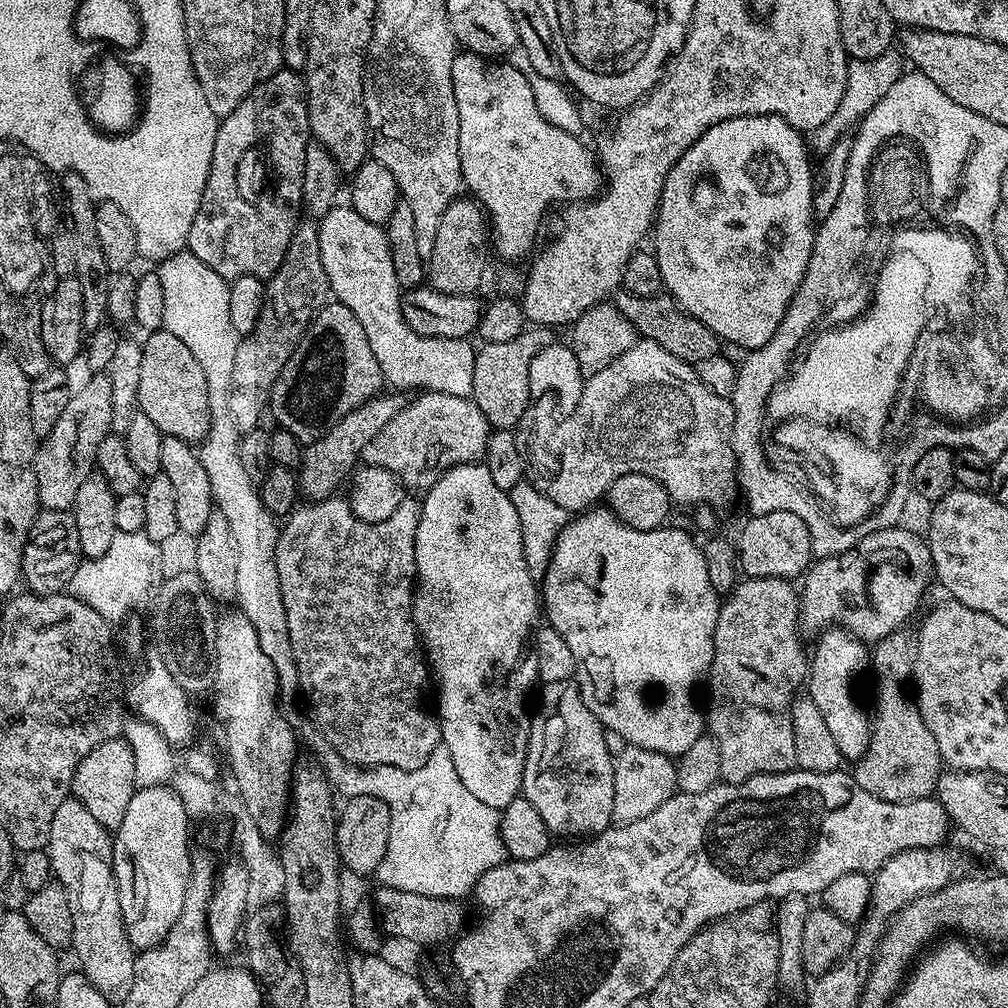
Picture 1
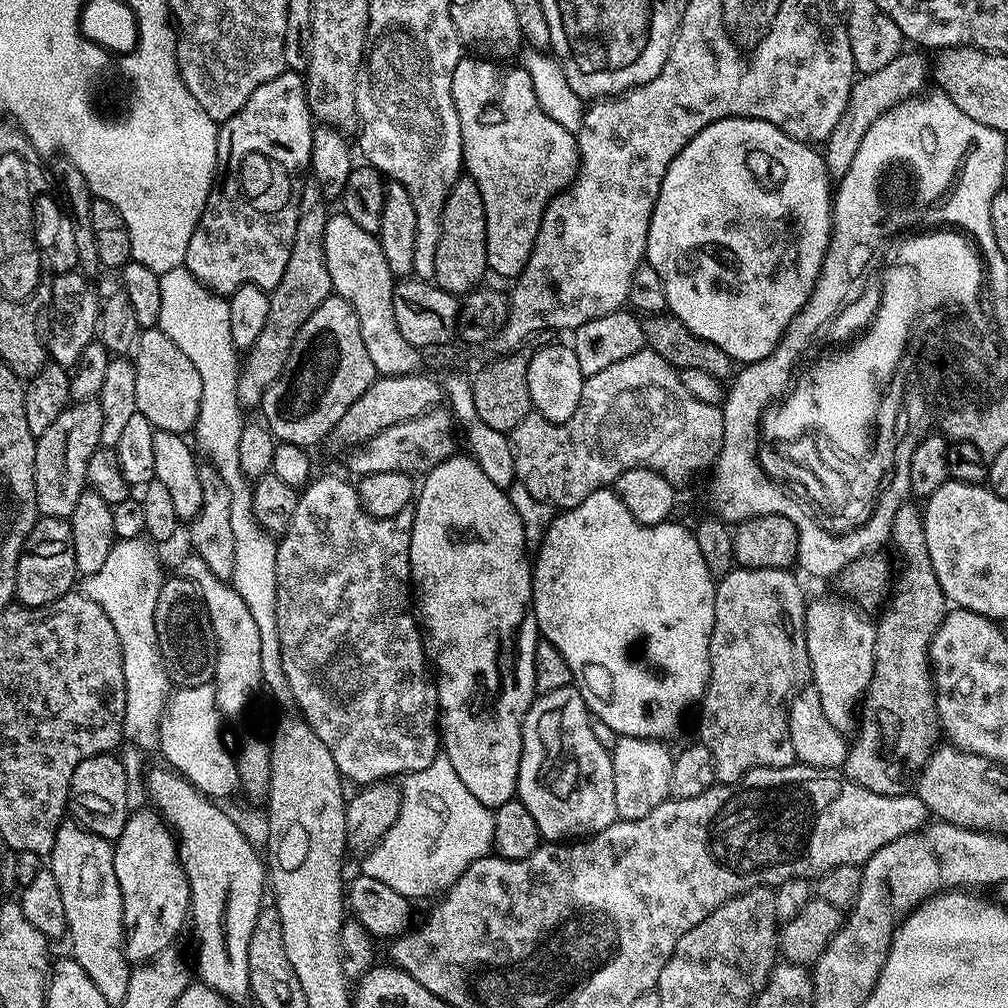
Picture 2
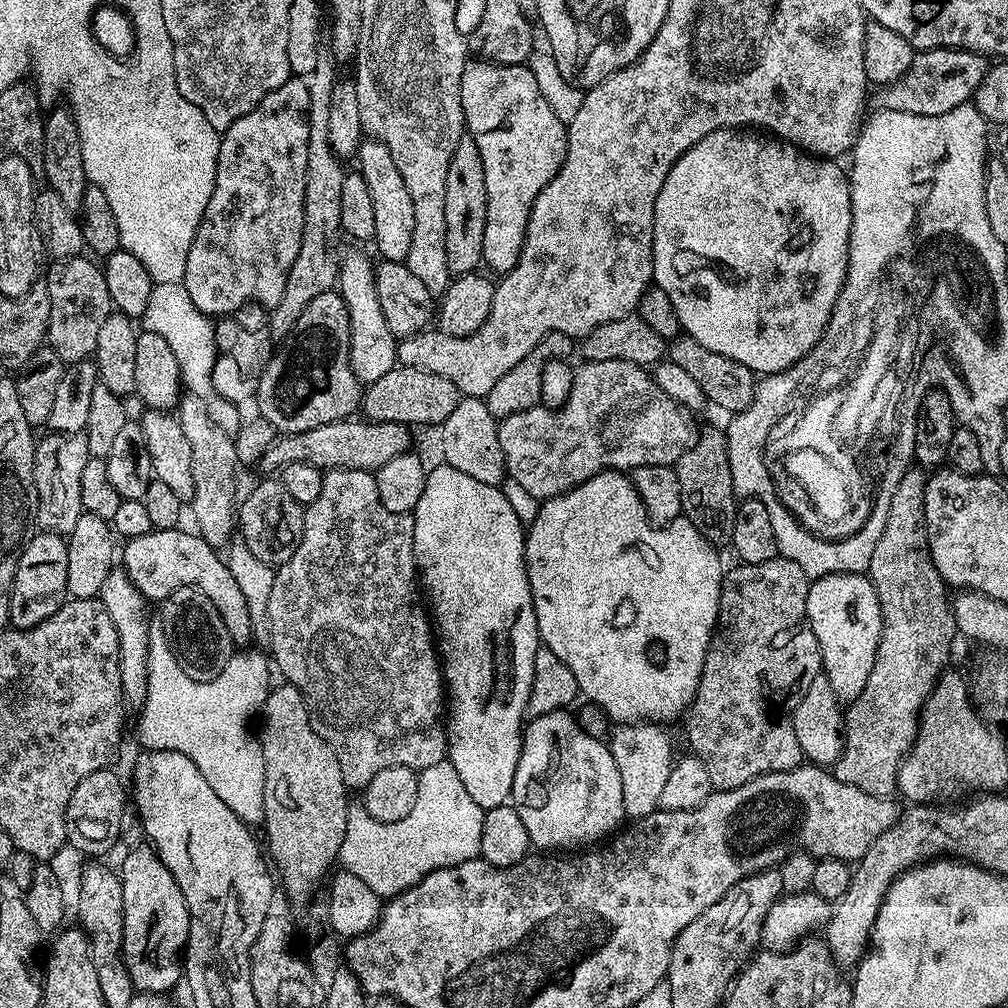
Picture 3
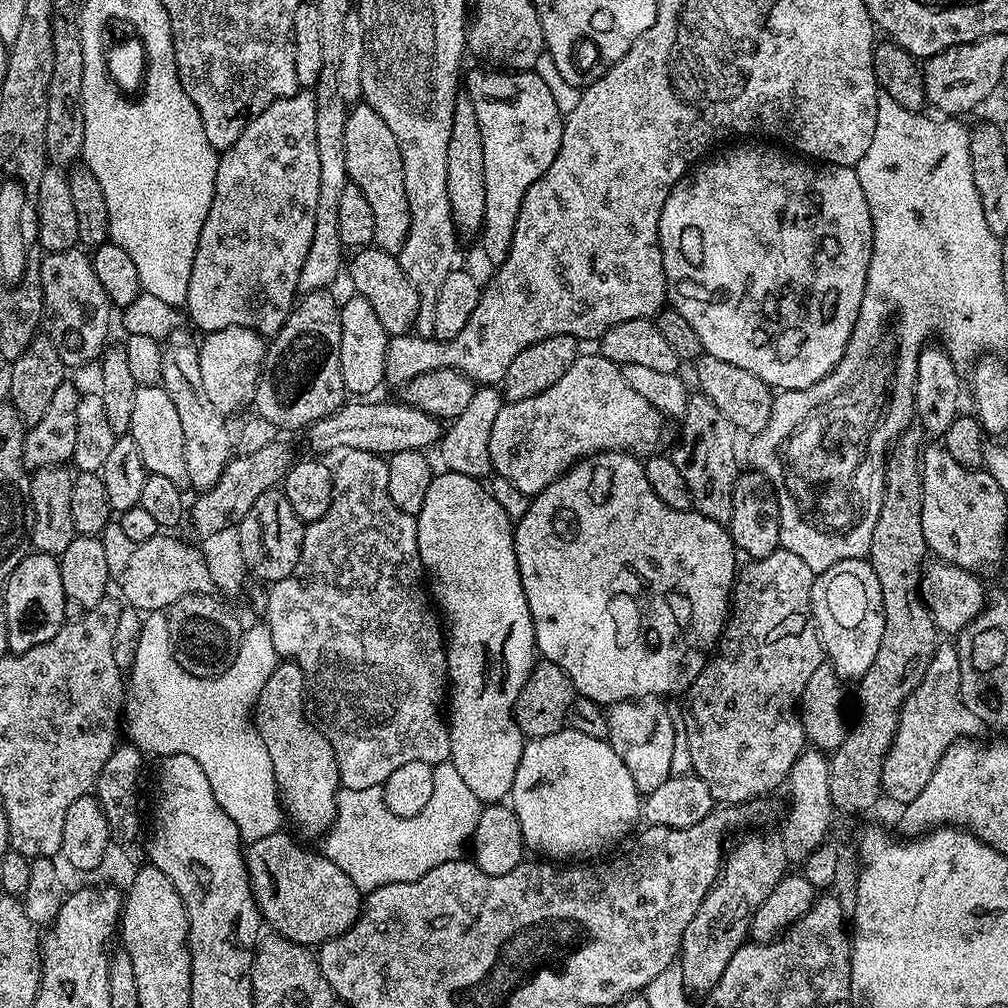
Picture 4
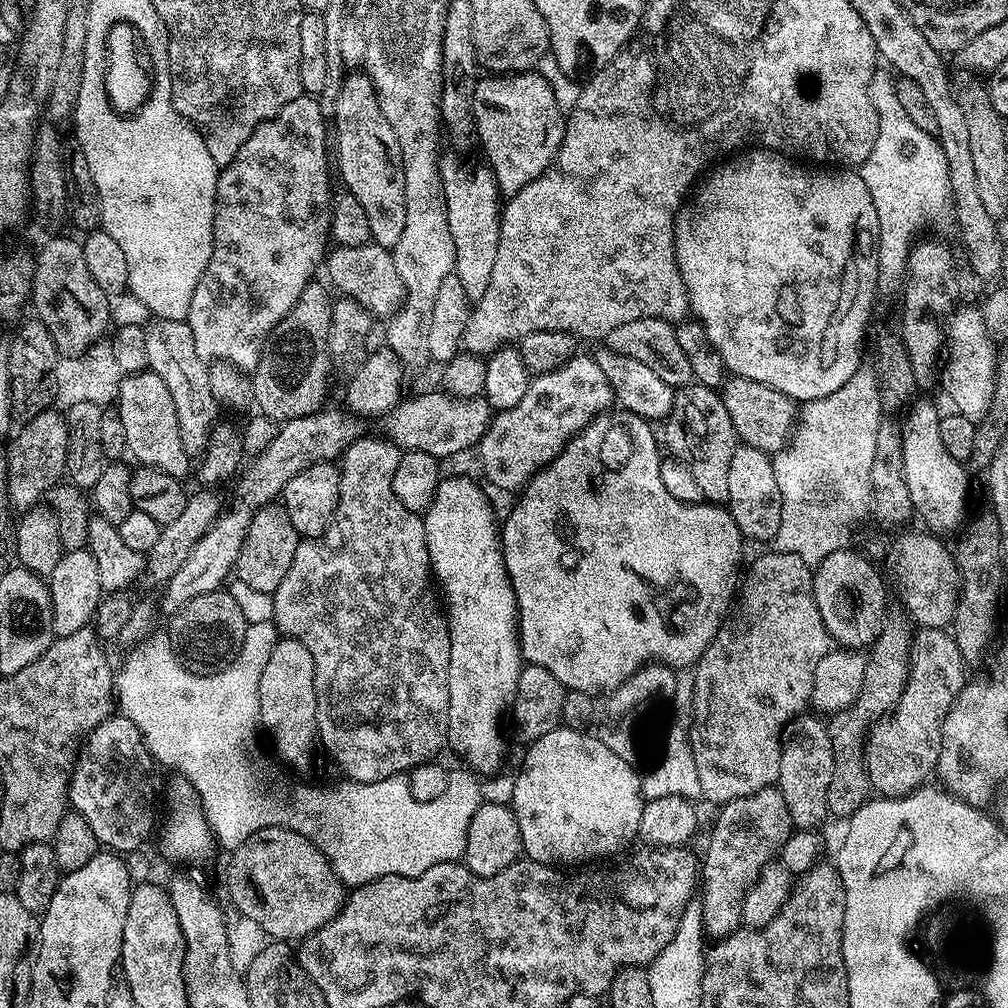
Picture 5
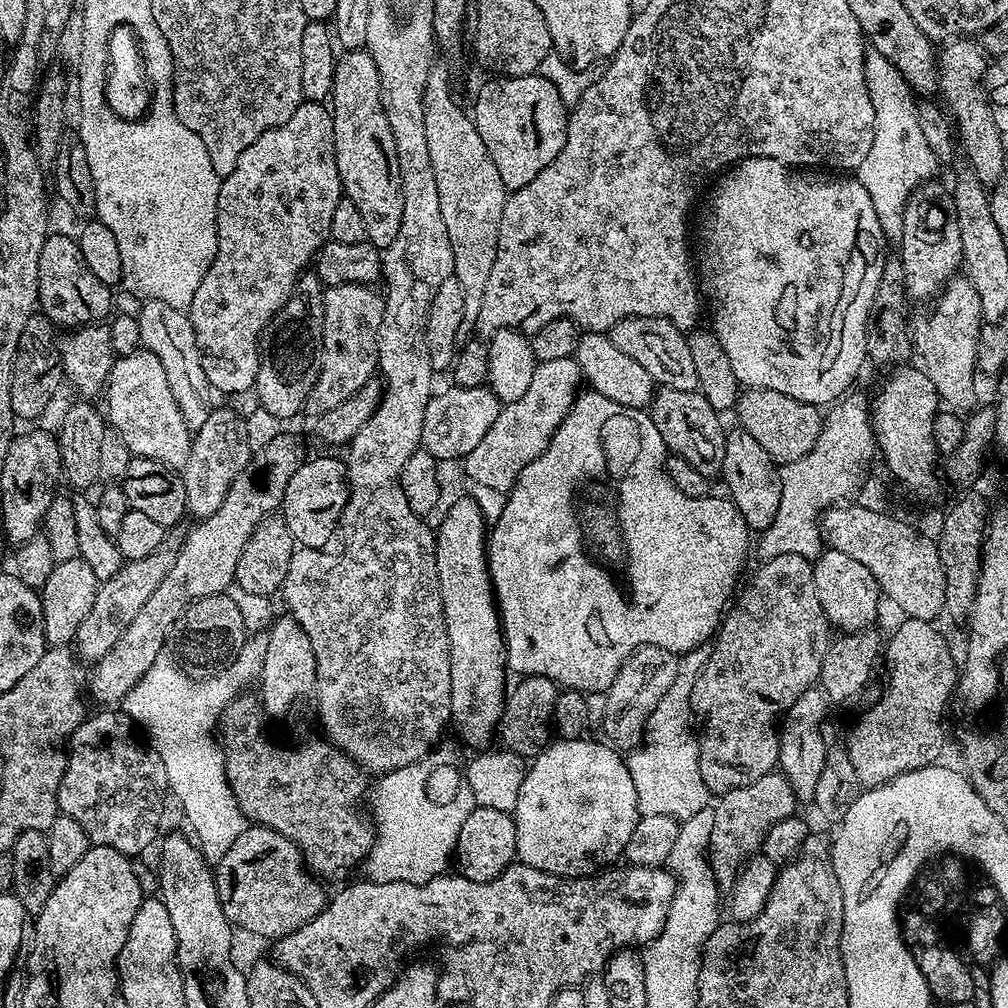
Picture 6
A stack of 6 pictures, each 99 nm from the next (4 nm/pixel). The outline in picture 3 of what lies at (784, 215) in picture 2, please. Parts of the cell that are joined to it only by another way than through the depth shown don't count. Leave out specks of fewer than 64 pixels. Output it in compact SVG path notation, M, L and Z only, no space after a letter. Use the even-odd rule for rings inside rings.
M723 128L714 134L706 134L702 142L690 146L686 154L674 162L670 174L666 174L666 182L662 182L662 190L658 190L658 202L654 202L654 246L652 247L652 279L655 287L666 290L666 298L674 302L674 310L678 310L681 329L687 335L694 337L706 350L714 350L718 354L726 354L726 358L734 358L734 362L742 362L754 374L771 374L773 372L785 372L792 365L804 359L804 355L820 341L824 336L824 330L828 327L828 319L832 317L832 311L836 305L836 299L840 296L840 291L844 285L844 279L848 273L848 243L850 242L850 226L852 225L852 211L850 210L850 186L848 185L848 172L840 169L835 159L821 158L813 156L807 152L801 152L799 148L789 144L779 138L767 138L763 140L760 136L747 136L747 131L735 128Z

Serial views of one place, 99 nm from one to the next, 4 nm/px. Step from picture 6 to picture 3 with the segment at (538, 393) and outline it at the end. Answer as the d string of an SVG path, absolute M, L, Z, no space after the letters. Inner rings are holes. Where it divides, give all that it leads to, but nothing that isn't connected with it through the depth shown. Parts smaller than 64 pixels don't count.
M590 360L581 363L581 365L580 369L578 367L575 369L568 400L565 401L563 407L559 410L545 406L537 406L530 410L522 410L518 414L510 414L504 420L499 421L498 424L498 438L502 446L504 467L507 475L514 482L519 482L526 491L530 494L534 494L534 498L541 502L550 499L551 496L560 496L562 493L570 491L571 488L577 488L579 484L586 482L591 476L599 472L607 472L609 470L631 470L638 466L646 466L647 464L675 465L676 461L682 458L685 447L693 443L694 437L698 432L698 424L692 421L693 413L678 402L674 402L674 398L667 396L641 365L622 362L621 360L611 360L610 362L594 362Z

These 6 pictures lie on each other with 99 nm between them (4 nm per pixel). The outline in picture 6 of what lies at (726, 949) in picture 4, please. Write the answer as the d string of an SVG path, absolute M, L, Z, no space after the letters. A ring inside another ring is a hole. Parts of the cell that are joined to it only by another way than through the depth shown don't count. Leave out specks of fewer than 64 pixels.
M779 770L762 774L762 778L750 782L750 786L721 792L717 800L720 801L714 804L714 830L710 830L707 853L717 885L728 890L745 862L763 849L764 839L772 824L787 816L797 815L798 801L790 782Z

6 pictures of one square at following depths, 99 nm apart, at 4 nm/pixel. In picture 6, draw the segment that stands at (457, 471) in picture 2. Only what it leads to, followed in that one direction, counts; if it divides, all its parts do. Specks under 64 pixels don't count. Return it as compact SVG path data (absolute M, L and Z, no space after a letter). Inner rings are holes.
M461 498L448 508L435 529L436 565L440 597L444 603L444 625L450 650L450 706L454 728L472 750L480 750L494 740L504 714L506 653L498 603L492 577L488 575L486 525L482 512L472 500Z

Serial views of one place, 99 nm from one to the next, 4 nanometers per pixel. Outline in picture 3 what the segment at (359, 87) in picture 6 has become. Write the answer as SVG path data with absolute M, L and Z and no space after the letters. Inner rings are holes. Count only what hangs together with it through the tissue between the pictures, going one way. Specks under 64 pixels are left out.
M365 138L354 157L355 167L366 178L370 199L374 201L374 247L380 251L380 260L407 261L410 241L414 239L414 201L406 191L406 182L398 174L398 162L390 158L390 150L375 138Z

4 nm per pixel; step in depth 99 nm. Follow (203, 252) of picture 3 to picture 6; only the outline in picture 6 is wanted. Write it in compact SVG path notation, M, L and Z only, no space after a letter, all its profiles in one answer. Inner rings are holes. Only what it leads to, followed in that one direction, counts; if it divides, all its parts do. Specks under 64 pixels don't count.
M320 102L300 103L294 110L294 114L290 114L290 118L286 118L286 122L282 122L282 126L274 126L263 132L258 138L254 138L254 142L250 142L250 146L246 146L246 150L242 150L242 158L238 158L238 166L234 166L234 170L229 176L221 179L218 206L216 207L218 250L206 278L202 278L202 286L198 286L198 294L194 294L194 302L190 309L196 341L201 353L206 357L206 367L209 371L208 380L217 393L225 392L228 396L236 396L239 392L251 393L255 389L256 375L260 369L260 336L264 333L264 328L272 323L283 304L295 293L296 279L315 261L321 246L328 243L330 222L334 218L334 206L338 206L340 199L342 199L342 189L334 150L332 113Z

